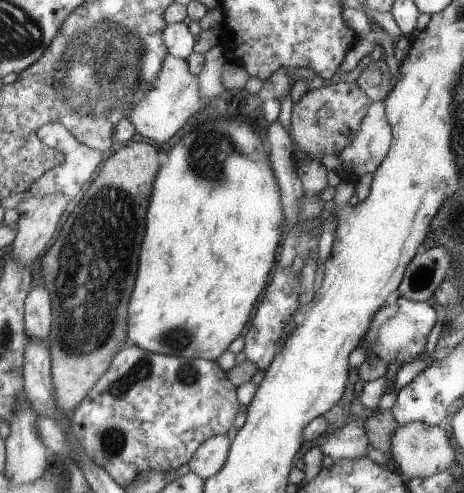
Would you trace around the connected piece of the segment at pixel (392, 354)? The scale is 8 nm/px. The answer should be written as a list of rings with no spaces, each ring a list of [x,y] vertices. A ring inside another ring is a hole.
[[[401,296],[395,303],[387,302],[375,313],[371,329],[360,346],[366,346],[368,358],[379,358],[388,365],[399,363],[403,366],[417,360],[425,351],[428,334],[436,323],[437,309],[425,301],[415,302]]]

